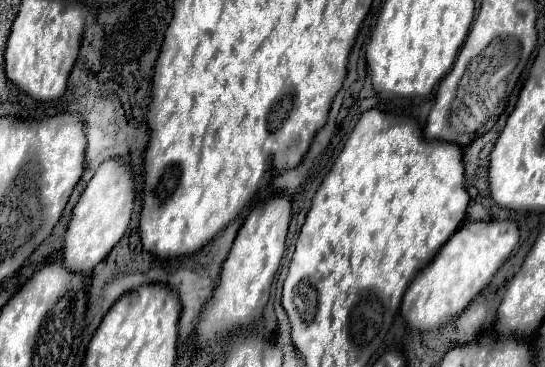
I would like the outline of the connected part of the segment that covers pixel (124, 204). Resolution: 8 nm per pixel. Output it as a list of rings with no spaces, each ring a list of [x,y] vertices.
[[[107,160],[103,162],[95,176],[89,180],[87,188],[83,190],[77,206],[73,208],[73,218],[65,232],[65,246],[63,246],[63,264],[77,274],[91,274],[93,268],[107,258],[111,248],[121,240],[125,234],[131,212],[133,212],[135,192],[133,192],[133,178],[125,168],[123,160]]]

